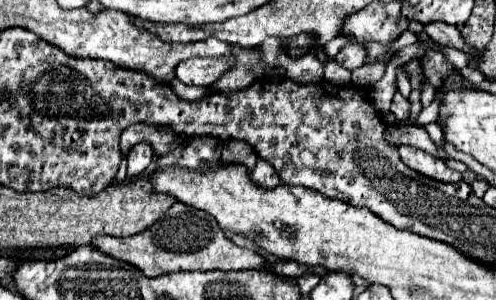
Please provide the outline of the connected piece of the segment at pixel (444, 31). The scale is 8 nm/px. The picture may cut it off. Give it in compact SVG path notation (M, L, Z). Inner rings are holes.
M429 22L429 24L423 24L423 30L429 34L429 38L433 38L437 44L445 44L445 46L453 46L457 50L463 50L463 52L469 52L473 56L479 56L477 52L471 52L471 48L467 50L467 46L463 44L463 38L461 38L461 32L451 26L451 24L443 24L443 22Z

